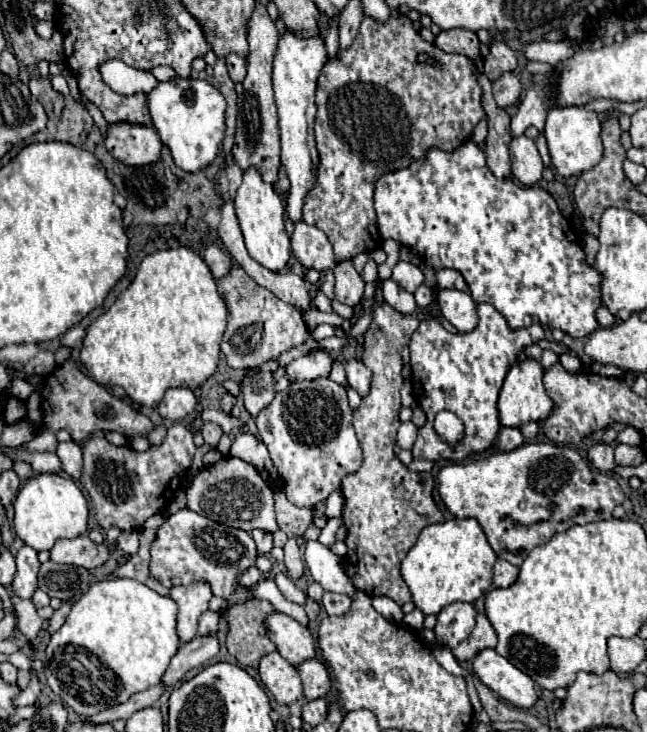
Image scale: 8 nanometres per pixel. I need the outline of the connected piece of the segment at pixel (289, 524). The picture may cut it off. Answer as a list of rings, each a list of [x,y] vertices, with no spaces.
[[[274,490],[274,508],[276,508],[278,528],[286,532],[290,538],[302,536],[308,530],[308,526],[312,524],[312,518],[314,518],[312,510],[290,504],[280,490]]]

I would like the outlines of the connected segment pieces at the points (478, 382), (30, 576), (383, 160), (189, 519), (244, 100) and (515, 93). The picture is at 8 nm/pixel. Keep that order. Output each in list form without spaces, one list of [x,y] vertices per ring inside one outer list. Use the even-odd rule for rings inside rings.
[[[480,302],[478,318],[478,326],[468,334],[450,334],[436,318],[422,320],[418,330],[412,334],[412,386],[418,404],[426,412],[426,424],[424,428],[420,428],[418,438],[412,446],[414,458],[426,458],[434,462],[444,458],[452,462],[462,462],[472,454],[492,448],[502,428],[498,416],[498,394],[506,372],[516,362],[516,356],[524,346],[544,340],[544,330],[540,324],[512,330],[506,318],[492,304]],[[442,410],[454,412],[464,424],[464,436],[456,444],[440,440],[438,432],[434,430],[434,416]]]
[[[22,546],[16,554],[16,576],[12,580],[12,592],[20,598],[32,598],[34,590],[38,588],[38,570],[38,552],[30,546]]]
[[[366,16],[350,48],[340,50],[334,58],[328,58],[316,88],[316,150],[320,162],[314,174],[314,186],[308,190],[302,206],[304,222],[326,232],[334,246],[338,262],[352,260],[358,252],[372,252],[382,246],[382,238],[376,228],[374,212],[374,180],[388,170],[402,168],[424,156],[426,148],[440,148],[446,152],[456,150],[470,140],[474,126],[485,117],[480,106],[480,88],[474,80],[474,68],[462,54],[442,52],[436,44],[426,42],[414,28],[408,16],[390,16],[388,22],[378,22]],[[426,52],[442,66],[434,68],[416,62],[416,54]]]
[[[184,508],[172,514],[158,528],[150,554],[152,554],[152,560],[150,560],[152,576],[162,584],[166,584],[168,588],[204,580],[212,586],[212,592],[216,596],[226,598],[230,604],[244,600],[248,596],[246,588],[240,588],[236,582],[236,574],[244,568],[254,566],[254,560],[256,560],[254,538],[244,530],[222,526],[206,516],[200,516]],[[232,590],[238,590],[238,592],[232,592]]]
[[[256,2],[256,8],[246,22],[246,40],[248,40],[248,74],[244,78],[244,94],[238,96],[238,128],[232,154],[242,170],[256,166],[262,172],[262,178],[268,184],[274,184],[274,176],[280,164],[280,132],[274,92],[270,84],[270,64],[278,42],[278,30],[262,2]]]
[[[504,72],[498,80],[494,80],[494,100],[500,108],[508,108],[520,100],[522,84],[516,74]]]

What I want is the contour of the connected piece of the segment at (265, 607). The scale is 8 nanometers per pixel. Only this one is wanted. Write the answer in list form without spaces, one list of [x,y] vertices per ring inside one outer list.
[[[246,600],[228,608],[226,646],[240,666],[258,668],[260,660],[276,650],[266,636],[266,628],[262,628],[262,620],[272,610],[274,606],[266,600]]]

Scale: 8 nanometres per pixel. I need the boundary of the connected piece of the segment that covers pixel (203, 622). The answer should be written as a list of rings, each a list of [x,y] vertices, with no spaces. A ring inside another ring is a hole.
[[[206,610],[200,616],[200,622],[198,622],[198,634],[200,636],[206,636],[210,632],[216,632],[218,630],[218,622],[220,622],[220,614],[218,612],[212,612],[212,610]]]

